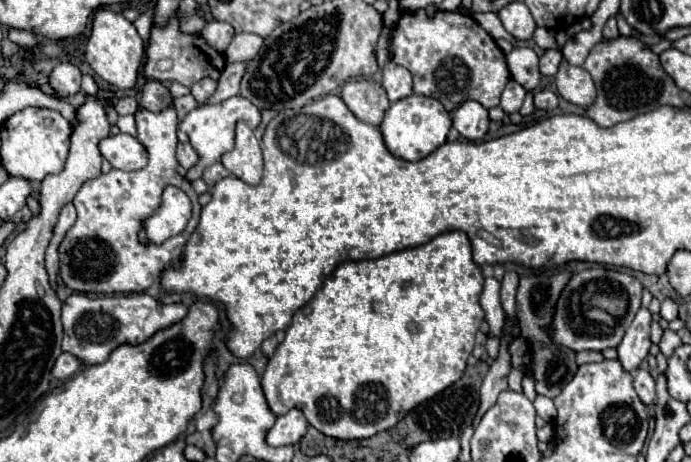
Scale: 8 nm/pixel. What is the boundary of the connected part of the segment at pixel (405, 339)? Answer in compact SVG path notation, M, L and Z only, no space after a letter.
M445 232L433 238L431 242L407 250L399 250L375 260L359 260L359 262L341 262L333 274L327 276L323 288L293 314L293 324L287 328L285 340L277 346L275 354L269 358L269 364L261 376L263 394L267 398L267 404L275 416L285 414L291 408L297 408L305 414L307 422L317 428L321 434L337 438L337 440L359 440L359 438L371 438L377 432L383 432L391 426L395 426L409 410L419 406L421 402L433 398L435 394L443 392L447 386L451 386L455 380L461 378L467 366L467 358L471 356L473 344L475 344L475 332L479 330L479 324L485 316L479 296L483 290L483 274L481 268L471 258L471 242L467 234L463 232Z

